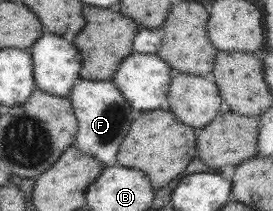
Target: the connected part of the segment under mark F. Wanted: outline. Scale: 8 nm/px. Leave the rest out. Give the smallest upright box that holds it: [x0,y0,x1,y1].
[68,79,135,166]

